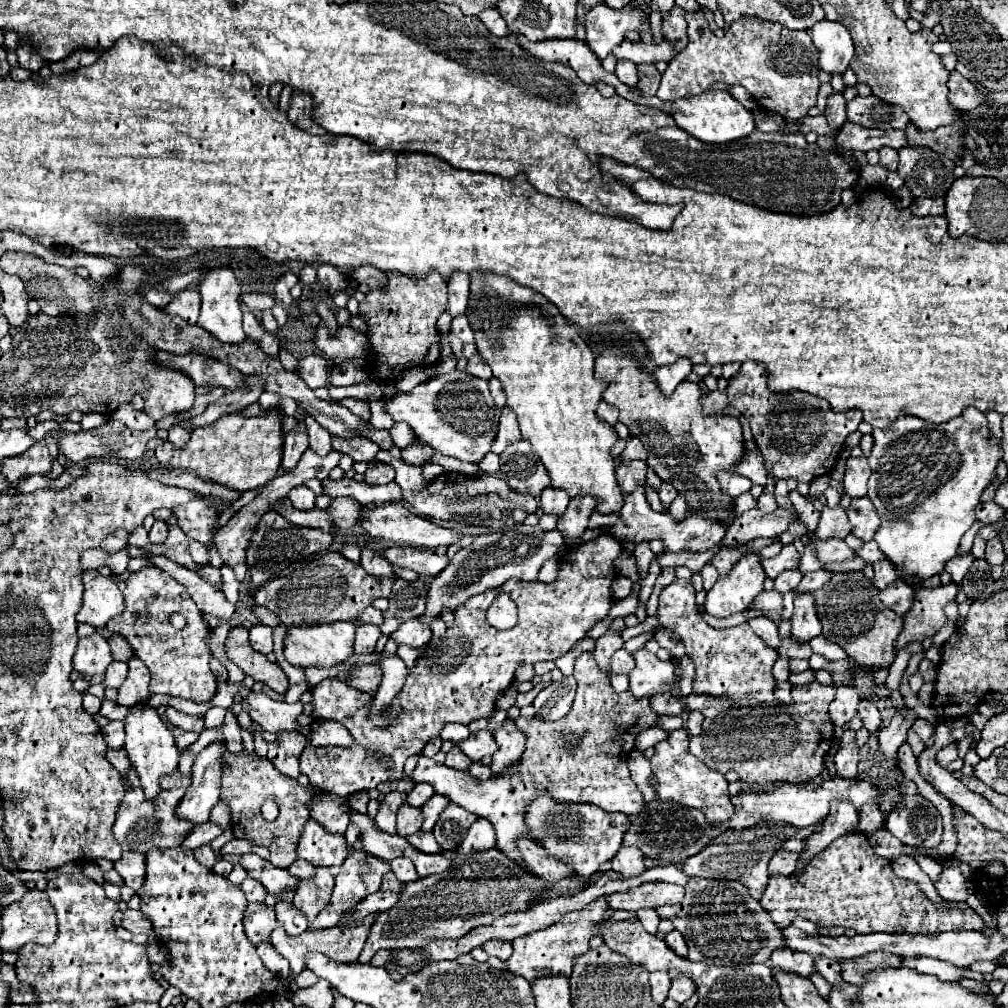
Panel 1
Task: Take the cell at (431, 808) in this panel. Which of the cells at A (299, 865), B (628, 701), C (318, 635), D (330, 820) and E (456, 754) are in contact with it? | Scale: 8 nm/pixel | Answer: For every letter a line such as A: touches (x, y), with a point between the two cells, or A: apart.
A: apart
B: touches (444, 795)
C: apart
D: apart
E: apart

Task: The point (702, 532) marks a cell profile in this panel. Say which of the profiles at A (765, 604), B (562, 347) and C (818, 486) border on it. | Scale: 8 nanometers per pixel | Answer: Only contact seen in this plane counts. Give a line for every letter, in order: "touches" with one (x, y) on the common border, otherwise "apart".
A: apart
B: touches (623, 502)
C: apart

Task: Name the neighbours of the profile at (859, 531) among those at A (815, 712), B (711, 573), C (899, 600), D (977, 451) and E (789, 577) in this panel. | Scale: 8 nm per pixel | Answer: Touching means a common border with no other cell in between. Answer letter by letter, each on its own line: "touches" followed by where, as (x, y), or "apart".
A: apart
B: apart
C: apart
D: touches (875, 513)
E: apart

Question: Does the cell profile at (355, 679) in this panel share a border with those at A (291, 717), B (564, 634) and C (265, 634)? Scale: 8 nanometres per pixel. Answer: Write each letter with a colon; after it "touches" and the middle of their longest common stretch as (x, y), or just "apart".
A: apart
B: touches (357, 688)
C: apart

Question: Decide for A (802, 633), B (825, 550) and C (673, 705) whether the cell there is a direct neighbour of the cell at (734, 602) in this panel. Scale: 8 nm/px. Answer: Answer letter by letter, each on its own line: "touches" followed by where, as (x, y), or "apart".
A: apart
B: apart
C: apart

